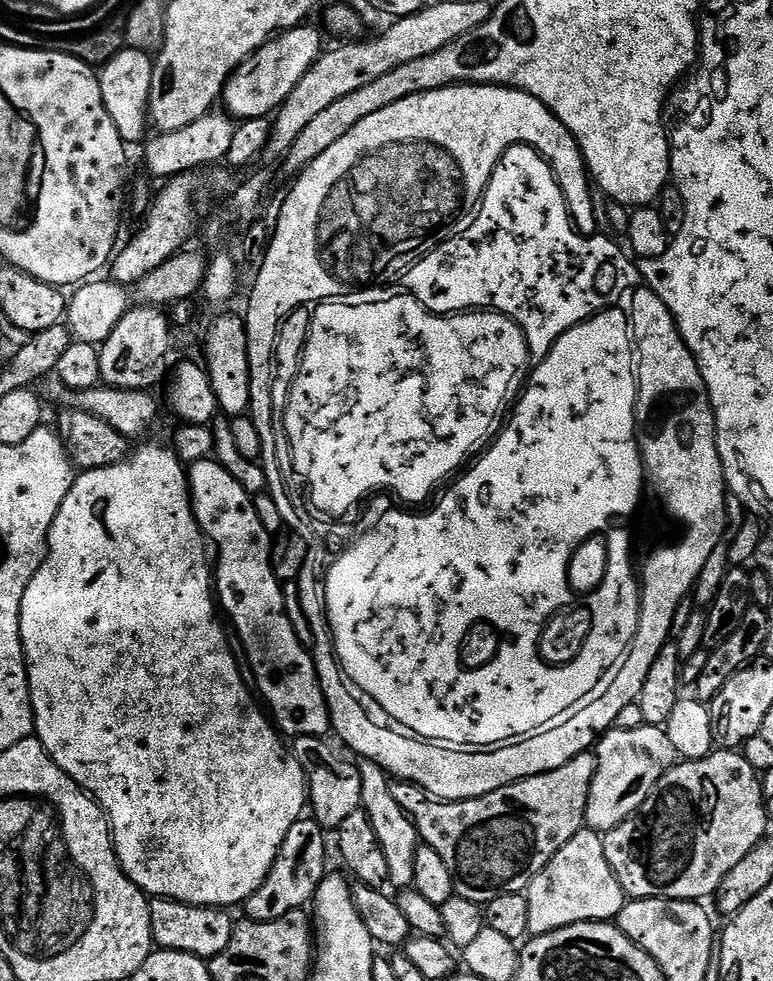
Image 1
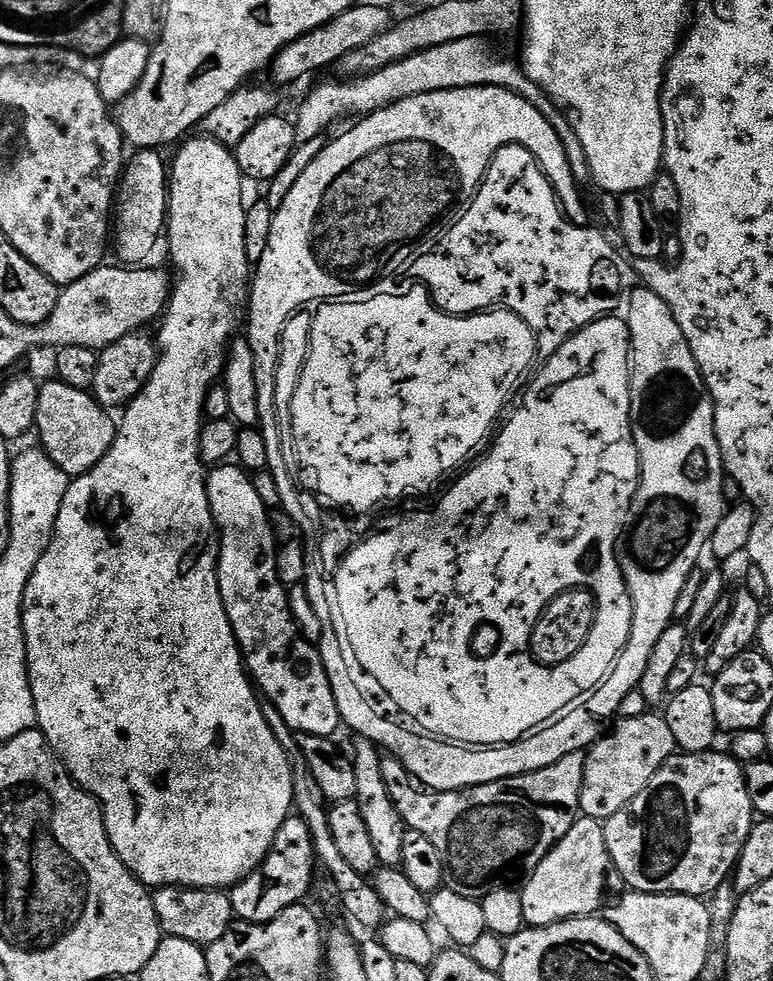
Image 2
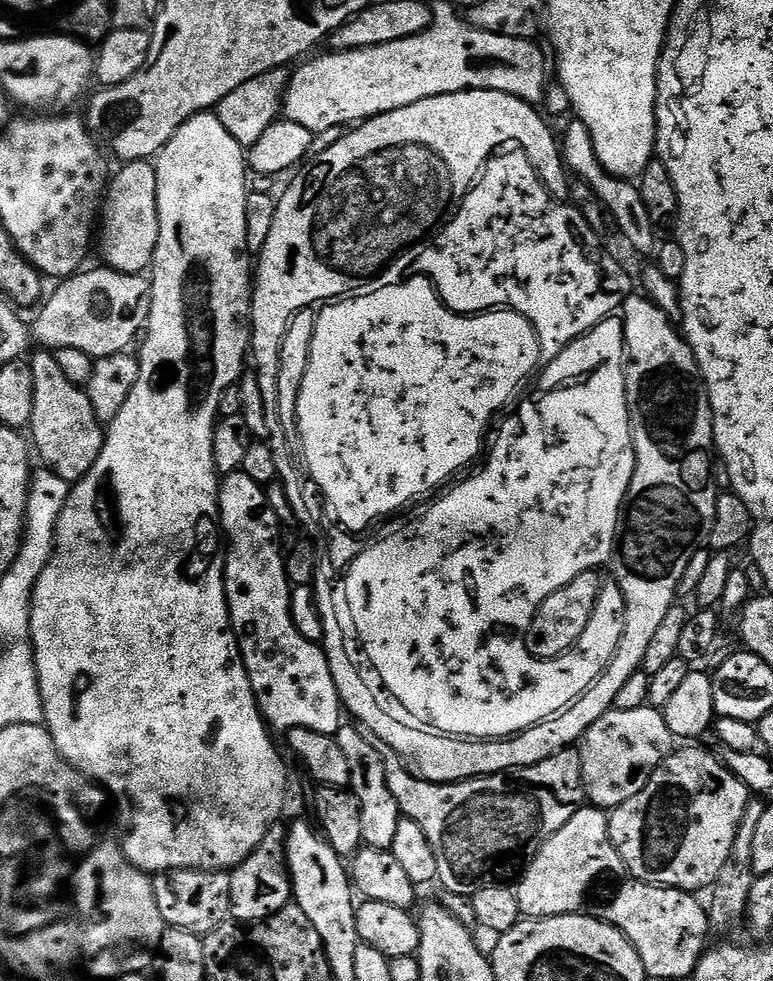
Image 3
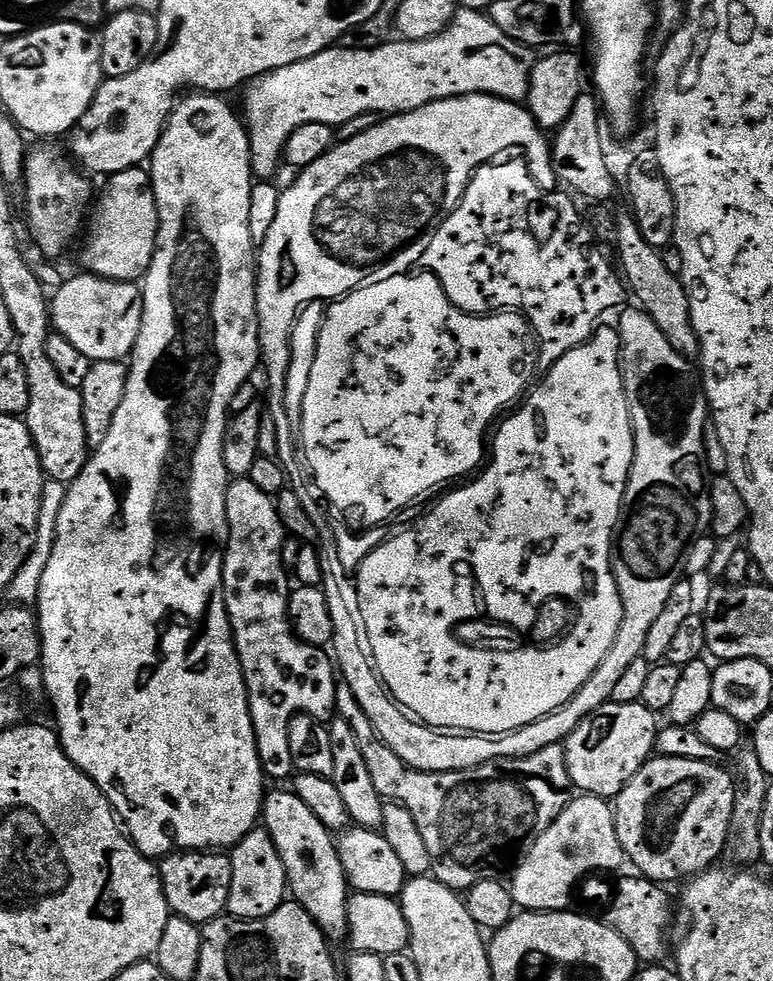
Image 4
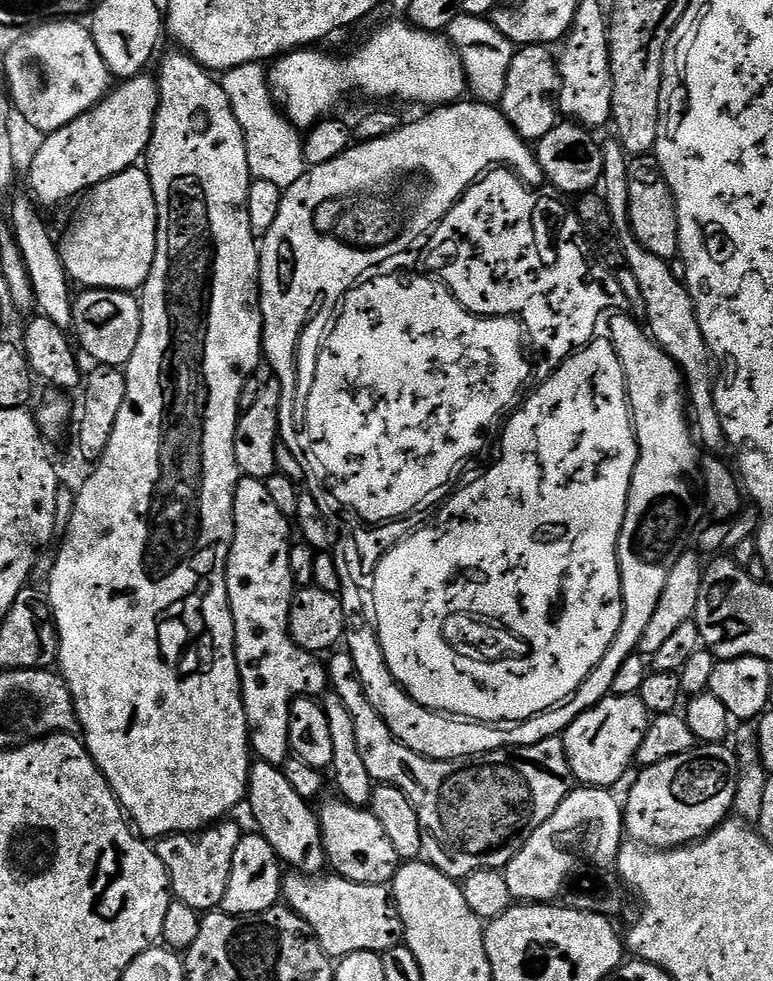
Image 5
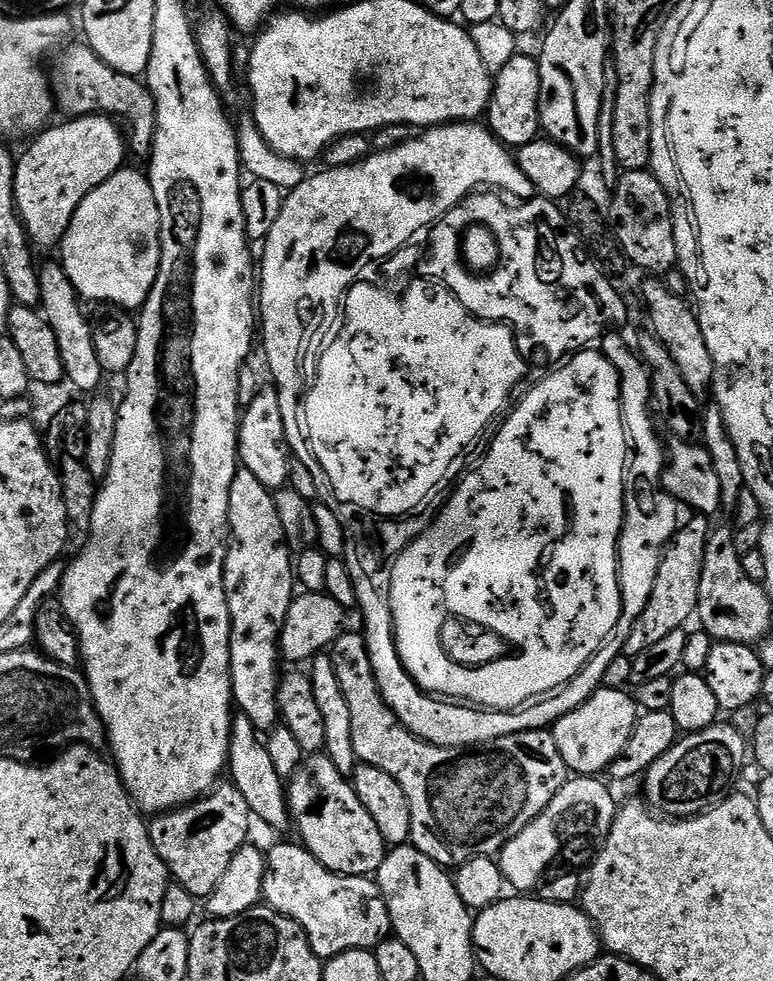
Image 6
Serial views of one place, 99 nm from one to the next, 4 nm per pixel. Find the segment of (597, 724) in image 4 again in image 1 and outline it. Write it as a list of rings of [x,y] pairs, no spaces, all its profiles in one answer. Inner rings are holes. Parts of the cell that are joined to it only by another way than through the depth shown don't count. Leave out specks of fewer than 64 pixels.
[[[660,726],[636,729],[613,727],[595,745],[596,773],[590,786],[584,823],[589,829],[603,834],[630,818],[646,802],[650,790],[678,762],[676,751],[667,731]]]

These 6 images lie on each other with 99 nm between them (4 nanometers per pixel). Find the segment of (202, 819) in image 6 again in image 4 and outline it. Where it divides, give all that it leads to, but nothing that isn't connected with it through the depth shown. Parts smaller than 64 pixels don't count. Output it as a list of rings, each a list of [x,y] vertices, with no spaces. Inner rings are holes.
[[[177,850],[163,857],[158,867],[171,915],[203,926],[227,913],[232,877],[231,855],[216,850]]]

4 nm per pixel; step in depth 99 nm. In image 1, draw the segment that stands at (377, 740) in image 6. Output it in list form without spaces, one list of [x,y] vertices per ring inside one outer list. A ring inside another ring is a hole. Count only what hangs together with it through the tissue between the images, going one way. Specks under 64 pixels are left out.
[[[589,750],[570,758],[570,762],[558,770],[519,780],[510,786],[502,786],[490,794],[469,800],[441,802],[429,798],[416,785],[403,782],[393,787],[392,793],[394,798],[398,798],[398,806],[402,806],[402,810],[408,813],[420,831],[421,841],[438,850],[438,854],[442,854],[442,859],[446,861],[446,866],[450,866],[450,874],[456,883],[456,895],[486,906],[503,892],[524,892],[532,879],[551,862],[552,856],[558,854],[585,827],[584,815],[595,773],[596,753]]]

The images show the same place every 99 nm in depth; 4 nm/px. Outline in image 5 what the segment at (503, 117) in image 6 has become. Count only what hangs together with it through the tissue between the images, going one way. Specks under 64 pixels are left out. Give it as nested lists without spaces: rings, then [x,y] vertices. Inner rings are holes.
[[[525,45],[511,60],[500,109],[524,140],[538,142],[558,123],[556,97],[560,87],[557,59],[547,45]]]

